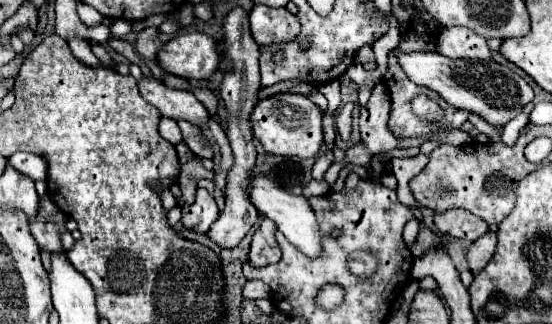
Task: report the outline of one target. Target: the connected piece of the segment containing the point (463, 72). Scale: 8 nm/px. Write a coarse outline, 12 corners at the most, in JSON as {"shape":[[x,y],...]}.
{"shape":[[400,53],[410,81],[504,127],[532,87],[492,59]]}

